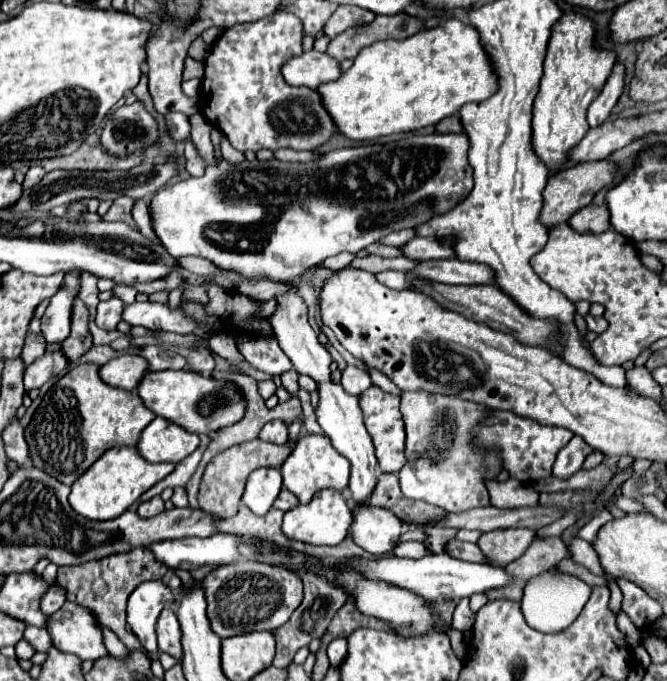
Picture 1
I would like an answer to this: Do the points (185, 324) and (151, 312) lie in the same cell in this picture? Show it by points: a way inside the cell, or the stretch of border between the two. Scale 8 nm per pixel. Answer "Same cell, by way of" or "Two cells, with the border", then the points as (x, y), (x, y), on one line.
Same cell, by way of (165, 319)

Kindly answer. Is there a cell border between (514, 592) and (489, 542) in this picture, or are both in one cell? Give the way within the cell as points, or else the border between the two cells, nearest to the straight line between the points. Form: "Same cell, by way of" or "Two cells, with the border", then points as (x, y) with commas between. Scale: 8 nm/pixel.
Two cells, with the border (504, 568), (511, 562), (519, 559), (535, 538)

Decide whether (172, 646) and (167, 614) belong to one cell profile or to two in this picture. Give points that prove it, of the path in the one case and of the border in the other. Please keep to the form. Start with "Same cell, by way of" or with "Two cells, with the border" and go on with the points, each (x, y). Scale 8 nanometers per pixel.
Same cell, by way of (175, 649)

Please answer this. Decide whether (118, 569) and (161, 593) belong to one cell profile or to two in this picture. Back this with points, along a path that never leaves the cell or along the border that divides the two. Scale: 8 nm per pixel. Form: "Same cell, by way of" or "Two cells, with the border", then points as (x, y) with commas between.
Two cells, with the border (127, 623), (127, 602), (132, 591), (143, 582), (166, 579)

